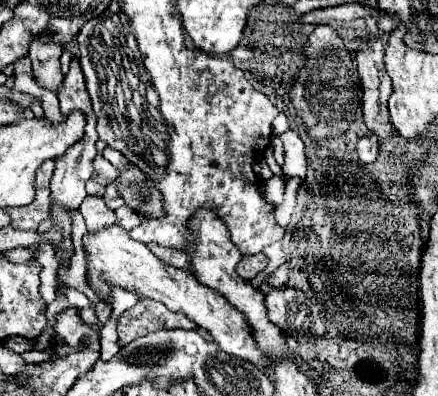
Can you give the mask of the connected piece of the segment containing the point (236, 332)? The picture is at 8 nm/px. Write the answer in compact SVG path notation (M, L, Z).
M114 224L108 228L100 228L92 234L84 234L82 244L84 244L86 256L88 256L88 260L86 260L88 284L102 302L110 304L112 286L120 286L120 288L134 292L138 296L158 300L168 310L182 312L192 322L196 322L200 328L206 328L210 332L210 336L214 338L214 342L224 352L238 356L242 360L248 360L254 366L258 366L260 370L266 370L266 366L270 364L268 356L264 356L256 348L256 342L250 336L250 328L248 328L244 316L240 316L240 312L236 312L236 308L232 308L222 296L218 296L210 288L196 284L196 280L192 280L190 272L164 264L160 258L156 258L146 248L146 244L132 240L124 228Z

